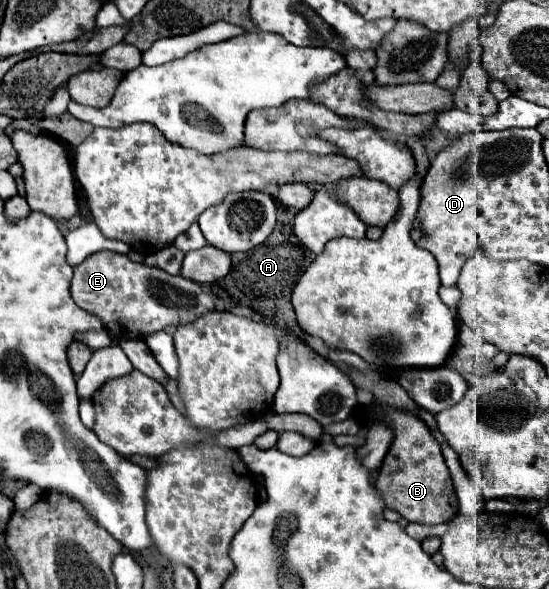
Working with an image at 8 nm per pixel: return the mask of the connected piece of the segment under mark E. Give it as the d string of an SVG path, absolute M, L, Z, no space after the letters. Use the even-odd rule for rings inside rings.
M111 251L91 255L75 269L71 295L81 309L97 315L115 339L139 339L171 325L191 323L213 311L213 295L205 293L195 281L133 263L127 255Z

